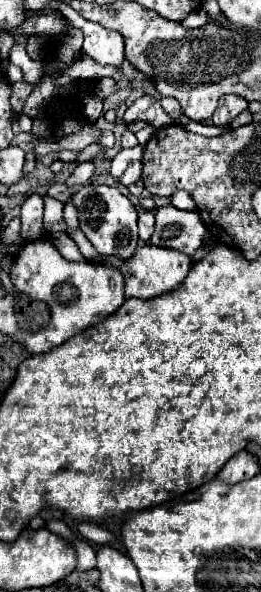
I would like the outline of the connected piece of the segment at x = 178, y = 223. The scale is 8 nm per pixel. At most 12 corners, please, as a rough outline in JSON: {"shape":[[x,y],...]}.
{"shape":[[161,206],[153,246],[193,256],[205,236],[197,210]]}

